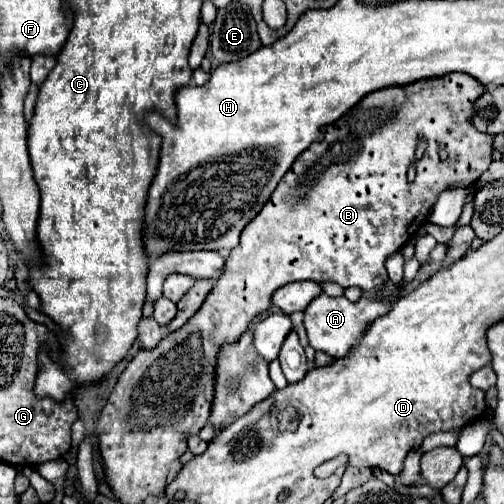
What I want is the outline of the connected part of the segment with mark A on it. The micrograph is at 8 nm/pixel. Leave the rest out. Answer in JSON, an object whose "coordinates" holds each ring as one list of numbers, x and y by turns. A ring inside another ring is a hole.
{"coordinates":[[317,296,307,308,305,308,305,320,303,326,309,336,309,344,315,350,327,352,333,358,341,358,349,348,353,348,353,342,359,340,359,334,365,332,365,328,381,314,389,312,391,300,373,300,373,298,359,298,357,302,349,302,345,296,341,298,331,298,331,296]]}

